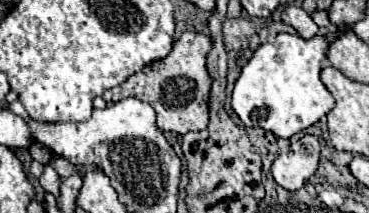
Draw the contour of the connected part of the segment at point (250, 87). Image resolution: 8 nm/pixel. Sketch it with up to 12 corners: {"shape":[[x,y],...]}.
{"shape":[[341,30],[277,34],[235,80],[249,128],[291,138],[335,100],[319,78]]}

